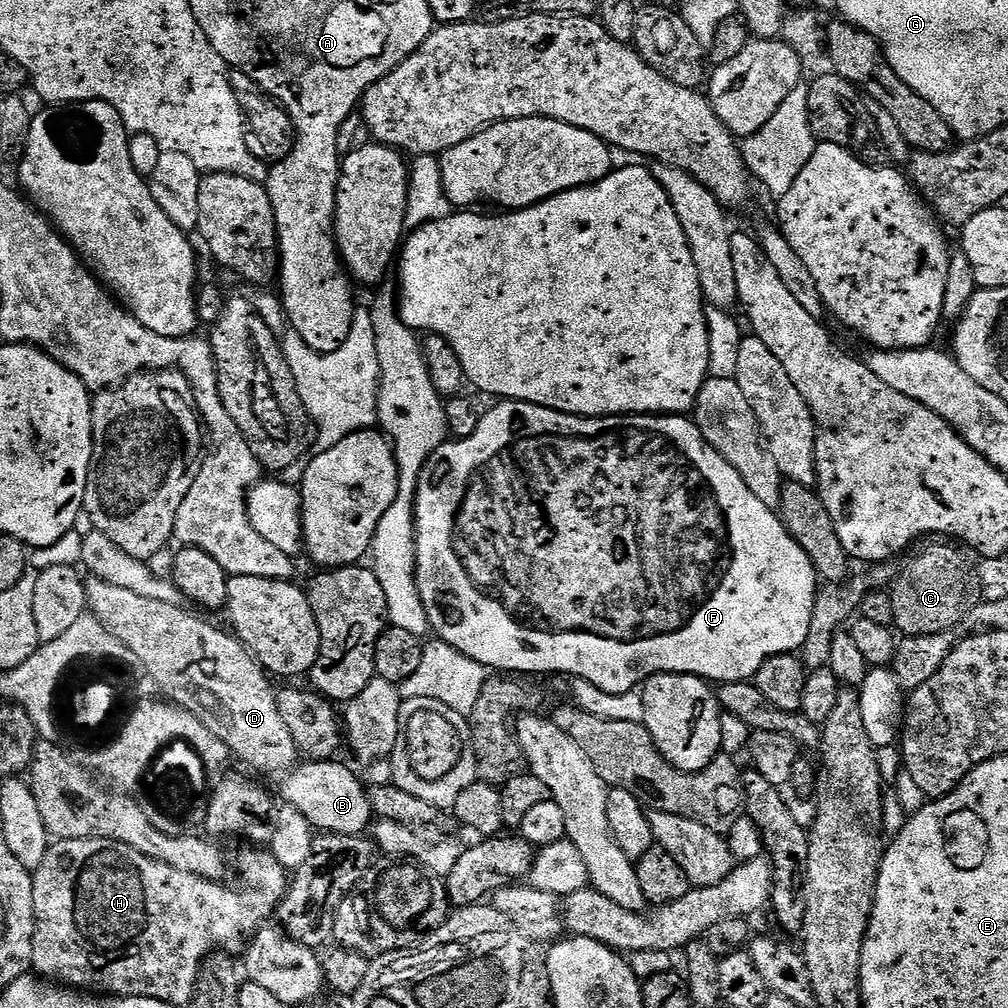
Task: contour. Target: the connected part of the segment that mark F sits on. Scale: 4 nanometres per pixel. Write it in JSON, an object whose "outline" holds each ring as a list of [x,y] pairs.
{"outline":[[[501,399],[501,400],[500,400],[500,401],[499,401],[499,402],[496,402],[496,403],[493,403],[493,404],[496,404],[496,405],[494,405],[494,406],[493,406],[493,408],[492,408],[492,409],[490,409],[490,410],[489,410],[489,412],[488,412],[488,413],[487,413],[487,412],[486,412],[486,411],[485,411],[485,412],[484,412],[484,413],[483,413],[483,415],[481,415],[481,418],[480,418],[480,421],[479,421],[479,422],[478,422],[478,426],[477,426],[477,427],[476,427],[476,429],[475,429],[475,430],[474,430],[474,434],[470,434],[470,435],[469,435],[469,436],[461,436],[461,437],[459,437],[459,438],[452,438],[452,439],[449,439],[449,440],[448,440],[448,441],[447,441],[447,442],[445,442],[445,443],[442,443],[442,444],[439,444],[439,445],[438,445],[438,447],[437,447],[437,448],[436,448],[436,449],[435,449],[435,450],[434,450],[434,451],[432,451],[432,453],[431,453],[431,454],[430,454],[430,458],[429,458],[429,459],[428,459],[428,460],[427,460],[427,462],[426,462],[426,463],[425,463],[425,464],[424,464],[424,469],[422,469],[422,470],[421,470],[421,471],[420,471],[420,481],[419,481],[419,482],[418,482],[418,486],[417,486],[417,487],[416,487],[416,585],[417,585],[417,586],[418,586],[418,590],[419,590],[419,591],[420,591],[420,597],[421,597],[421,598],[422,598],[422,602],[423,602],[423,603],[424,603],[424,609],[425,609],[425,610],[426,610],[426,614],[427,614],[427,615],[428,615],[428,626],[429,626],[429,629],[431,629],[431,631],[432,631],[432,632],[433,632],[433,633],[435,633],[435,632],[436,632],[436,633],[435,633],[435,635],[436,635],[436,636],[437,636],[437,637],[439,637],[439,639],[442,639],[442,640],[445,640],[445,642],[447,642],[447,643],[448,643],[448,644],[449,644],[449,645],[450,645],[450,646],[454,646],[454,650],[458,650],[458,651],[459,651],[459,652],[461,652],[461,653],[462,653],[462,654],[466,654],[466,655],[467,655],[467,656],[469,656],[469,657],[470,657],[470,658],[474,658],[474,662],[478,662],[478,663],[479,663],[479,664],[482,664],[482,665],[484,665],[484,667],[485,667],[485,669],[488,669],[488,670],[495,670],[495,671],[496,671],[496,672],[497,672],[497,673],[500,673],[500,674],[529,674],[529,673],[531,673],[531,672],[560,672],[560,673],[564,673],[564,674],[565,674],[565,675],[567,675],[567,676],[568,676],[568,677],[571,677],[571,678],[573,678],[573,677],[580,677],[580,678],[582,678],[582,679],[585,679],[585,680],[586,680],[586,682],[590,682],[590,683],[593,683],[593,684],[594,684],[594,686],[596,686],[596,687],[600,687],[600,688],[601,688],[601,690],[602,690],[602,691],[606,691],[606,692],[608,692],[608,693],[610,693],[610,694],[611,694],[611,695],[622,695],[622,694],[626,694],[626,693],[627,693],[627,692],[631,692],[631,691],[633,691],[633,690],[636,690],[636,689],[639,689],[639,688],[640,688],[640,687],[641,687],[641,685],[643,685],[643,683],[644,683],[644,681],[645,681],[645,680],[647,680],[647,679],[648,679],[648,677],[649,677],[649,676],[659,676],[659,675],[660,675],[660,673],[661,673],[661,672],[681,672],[681,673],[682,673],[682,675],[683,675],[683,676],[698,676],[698,677],[700,677],[700,679],[701,679],[701,680],[706,680],[706,681],[709,681],[709,682],[725,682],[725,681],[751,681],[751,680],[752,680],[752,679],[753,679],[753,677],[755,677],[755,674],[756,674],[756,671],[758,671],[758,670],[759,670],[759,669],[760,669],[760,667],[761,667],[761,666],[762,666],[762,662],[766,662],[766,661],[767,661],[767,660],[768,660],[768,659],[769,659],[769,658],[771,658],[771,657],[772,657],[772,656],[777,656],[777,655],[778,655],[778,654],[782,654],[782,653],[783,653],[783,652],[791,652],[791,653],[793,653],[793,654],[796,654],[796,653],[799,653],[799,652],[800,652],[800,651],[801,651],[801,649],[803,649],[803,647],[804,647],[804,643],[805,643],[805,642],[806,642],[806,634],[807,634],[807,633],[808,633],[808,631],[809,631],[809,630],[810,630],[810,618],[811,618],[811,617],[812,617],[812,615],[813,615],[813,614],[814,614],[814,602],[815,602],[815,601],[816,601],[816,593],[817,593],[817,591],[818,591],[818,577],[817,577],[817,574],[816,574],[816,568],[815,568],[815,567],[814,567],[814,566],[813,566],[813,564],[812,564],[812,563],[811,563],[811,562],[810,562],[810,558],[809,558],[809,557],[808,557],[808,555],[807,555],[807,554],[806,554],[806,550],[802,550],[802,546],[798,546],[798,542],[794,542],[794,538],[793,538],[793,537],[792,537],[792,536],[791,536],[791,534],[789,534],[789,532],[788,532],[788,531],[786,531],[786,530],[785,530],[785,529],[784,529],[784,522],[783,522],[783,520],[781,520],[781,519],[780,519],[780,517],[779,517],[779,515],[777,515],[777,513],[776,513],[776,512],[775,512],[775,511],[773,511],[773,509],[770,509],[770,508],[767,508],[767,507],[766,507],[766,505],[764,505],[764,504],[763,504],[763,503],[762,503],[762,502],[758,502],[758,498],[754,498],[754,494],[752,494],[752,493],[751,493],[751,492],[750,492],[750,486],[746,486],[746,482],[742,482],[742,478],[741,478],[741,477],[740,477],[740,475],[739,475],[739,474],[738,474],[738,470],[734,470],[734,466],[730,466],[730,462],[726,462],[726,458],[722,458],[722,454],[718,454],[718,450],[714,450],[714,446],[710,446],[710,445],[709,445],[709,444],[708,444],[708,443],[707,443],[707,442],[706,442],[706,438],[705,438],[705,437],[704,437],[704,435],[703,435],[703,434],[702,434],[702,433],[700,433],[700,428],[699,428],[699,426],[697,426],[697,425],[696,425],[696,423],[695,423],[695,422],[693,422],[693,421],[692,421],[692,420],[691,420],[691,419],[689,419],[689,417],[688,417],[688,416],[687,416],[687,415],[684,415],[684,414],[625,414],[625,415],[623,415],[623,416],[571,416],[571,415],[570,415],[570,414],[566,414],[566,413],[565,413],[565,412],[555,412],[555,411],[554,411],[554,409],[552,409],[552,408],[543,408],[543,407],[542,407],[542,406],[538,406],[538,405],[537,405],[537,404],[527,404],[527,403],[526,403],[526,401],[525,401],[525,400],[506,400],[506,399]]]}

